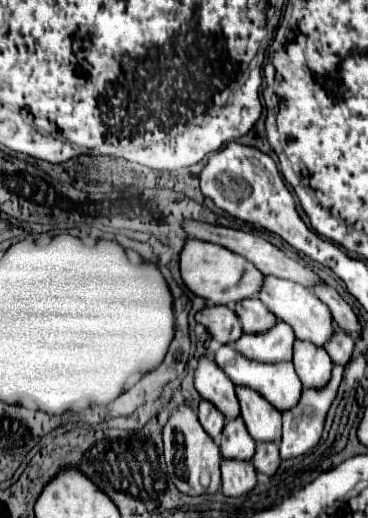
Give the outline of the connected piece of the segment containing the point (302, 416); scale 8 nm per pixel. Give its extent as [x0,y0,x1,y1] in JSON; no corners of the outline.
[279,367,343,459]

